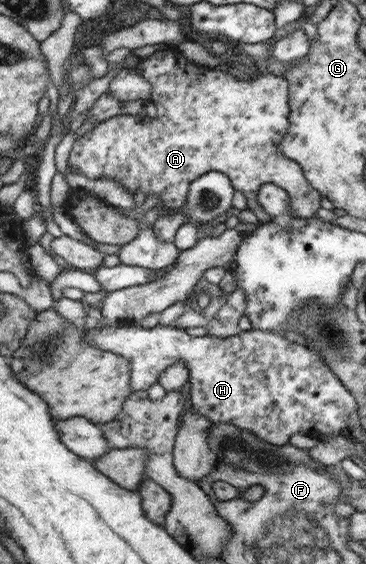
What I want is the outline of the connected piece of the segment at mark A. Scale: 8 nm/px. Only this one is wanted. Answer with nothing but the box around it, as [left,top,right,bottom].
[70,47,322,224]

